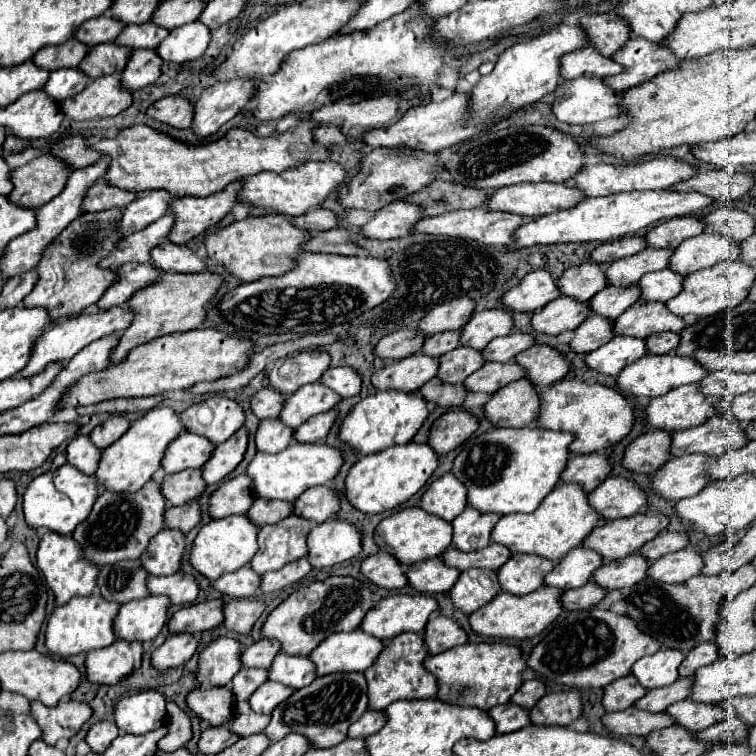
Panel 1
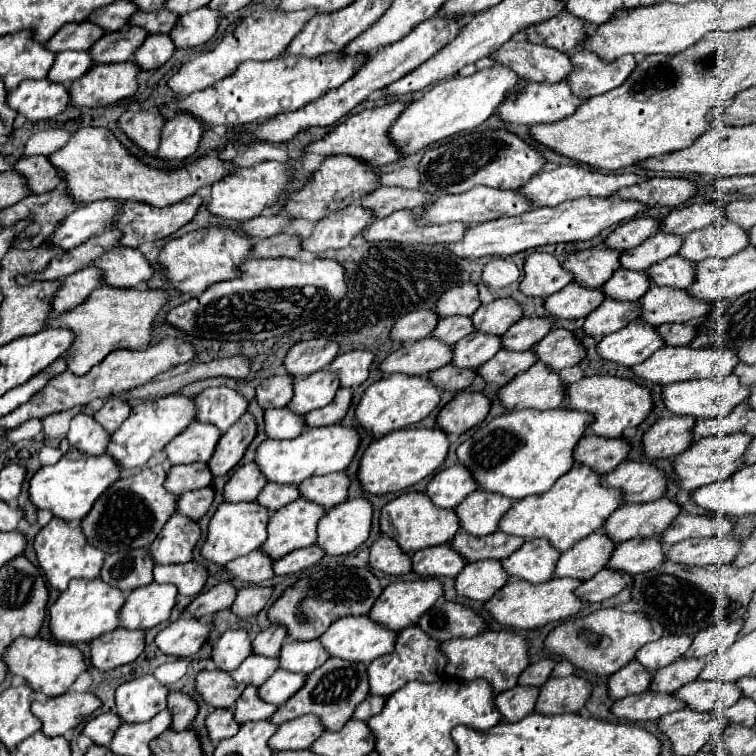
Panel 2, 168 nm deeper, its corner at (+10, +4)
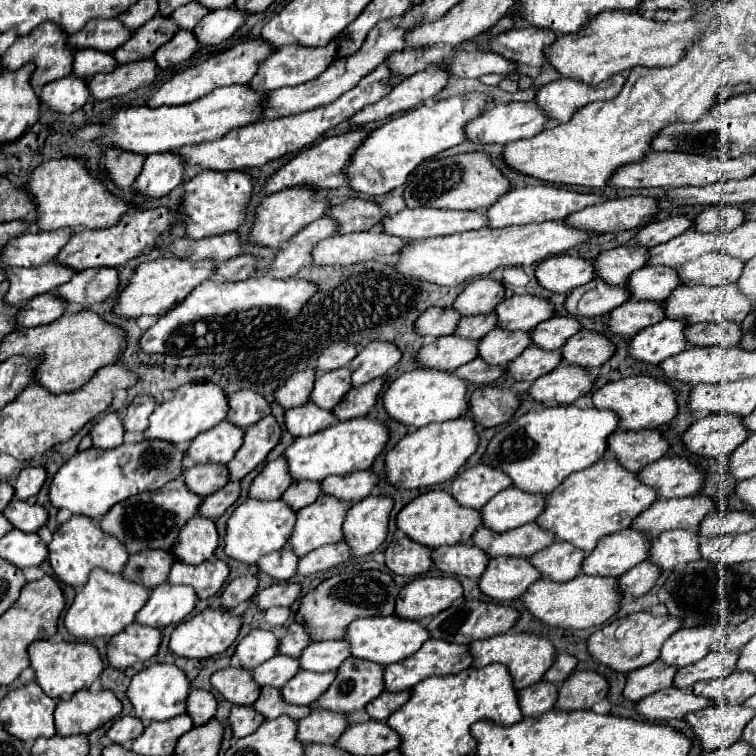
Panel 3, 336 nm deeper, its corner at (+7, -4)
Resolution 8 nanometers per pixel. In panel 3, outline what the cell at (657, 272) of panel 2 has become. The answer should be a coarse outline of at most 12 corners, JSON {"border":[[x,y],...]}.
{"border":[[703,254],[679,268],[683,286],[723,286],[743,262]]}

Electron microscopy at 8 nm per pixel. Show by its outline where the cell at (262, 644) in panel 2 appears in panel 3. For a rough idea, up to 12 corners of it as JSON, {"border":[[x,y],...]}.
{"border":[[291,624],[277,652],[299,658],[309,638],[299,624]]}

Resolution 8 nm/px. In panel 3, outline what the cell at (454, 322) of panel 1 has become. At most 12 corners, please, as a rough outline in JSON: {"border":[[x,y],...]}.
{"border":[[479,278],[465,286],[453,308],[461,316],[491,314],[503,286]]}

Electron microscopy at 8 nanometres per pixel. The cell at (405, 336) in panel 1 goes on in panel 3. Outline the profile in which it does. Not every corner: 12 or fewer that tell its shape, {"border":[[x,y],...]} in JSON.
{"border":[[429,308],[417,318],[415,332],[423,338],[447,336],[459,312]]}

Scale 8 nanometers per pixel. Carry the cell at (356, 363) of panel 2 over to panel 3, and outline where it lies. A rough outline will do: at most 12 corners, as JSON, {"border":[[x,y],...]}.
{"border":[[371,342],[351,362],[351,386],[385,376],[401,360],[389,342]]}

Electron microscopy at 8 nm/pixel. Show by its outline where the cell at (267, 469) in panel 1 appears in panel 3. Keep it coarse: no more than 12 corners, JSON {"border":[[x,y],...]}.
{"border":[[375,418],[335,422],[285,452],[293,482],[369,470],[389,440]]}

